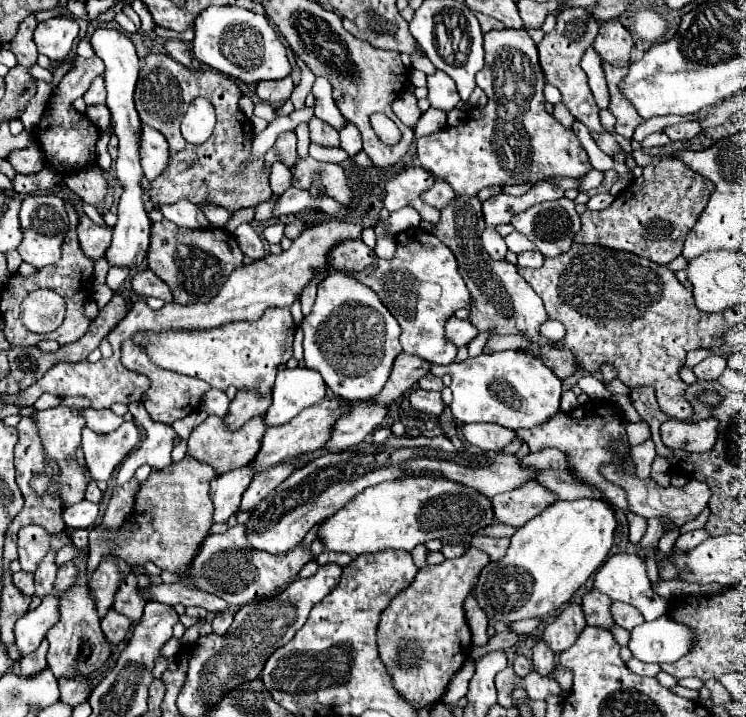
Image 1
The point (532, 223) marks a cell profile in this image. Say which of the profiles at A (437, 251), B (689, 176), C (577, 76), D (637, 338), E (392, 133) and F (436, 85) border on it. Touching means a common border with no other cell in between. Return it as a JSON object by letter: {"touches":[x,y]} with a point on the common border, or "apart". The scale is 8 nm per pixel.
{"A":"apart","B":{"touches":[578,229]},"C":"apart","D":{"touches":[562,253]},"E":"apart","F":"apart"}

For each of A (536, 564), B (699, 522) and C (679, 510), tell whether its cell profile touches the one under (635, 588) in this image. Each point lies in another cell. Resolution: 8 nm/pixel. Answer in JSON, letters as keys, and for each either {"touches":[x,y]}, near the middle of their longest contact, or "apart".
{"A":{"touches":[600,565]},"B":"apart","C":"apart"}

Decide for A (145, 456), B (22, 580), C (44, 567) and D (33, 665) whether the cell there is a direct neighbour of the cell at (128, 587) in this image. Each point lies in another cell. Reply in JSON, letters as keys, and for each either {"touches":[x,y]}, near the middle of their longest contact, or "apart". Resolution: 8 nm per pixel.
{"A":"apart","B":"apart","C":"apart","D":"apart"}

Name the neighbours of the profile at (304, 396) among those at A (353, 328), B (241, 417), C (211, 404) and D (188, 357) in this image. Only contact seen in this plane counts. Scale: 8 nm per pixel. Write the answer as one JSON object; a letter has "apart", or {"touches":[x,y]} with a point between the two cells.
{"A":{"touches":[319,373]},"B":{"touches":[268,407]},"C":"apart","D":{"touches":[273,383]}}

